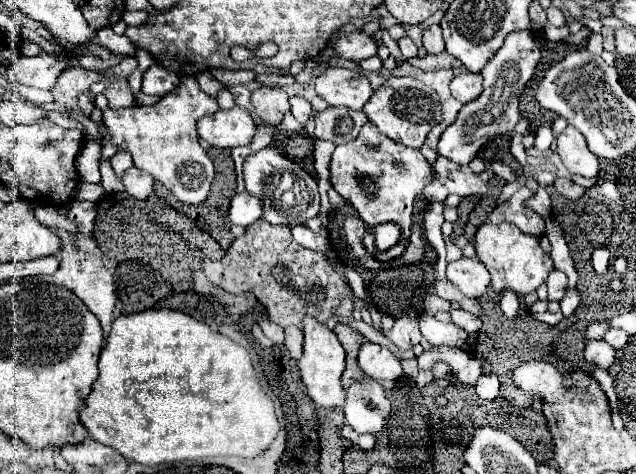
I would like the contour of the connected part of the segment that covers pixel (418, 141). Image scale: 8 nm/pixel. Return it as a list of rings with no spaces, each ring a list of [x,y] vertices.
[[[390,78],[372,94],[372,98],[364,106],[364,112],[368,120],[374,122],[382,134],[386,134],[394,142],[412,148],[420,148],[428,132],[442,120],[442,106],[436,90],[414,78]]]

